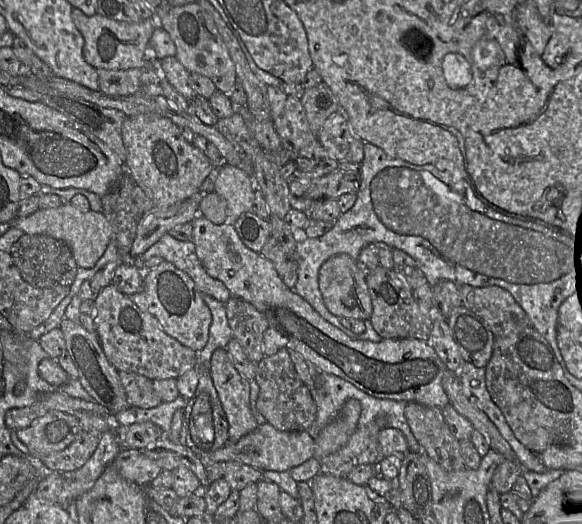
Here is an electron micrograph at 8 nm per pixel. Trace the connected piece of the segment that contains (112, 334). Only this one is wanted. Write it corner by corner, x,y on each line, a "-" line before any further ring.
112,283
94,298
94,324
102,350
118,371
132,372
151,380
177,379
198,365
197,353
166,334
157,319
142,311

